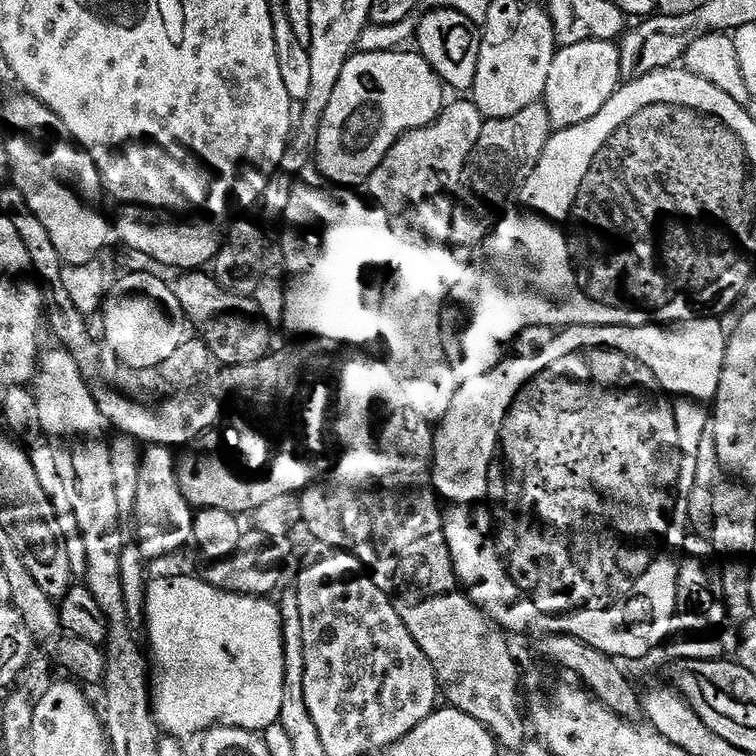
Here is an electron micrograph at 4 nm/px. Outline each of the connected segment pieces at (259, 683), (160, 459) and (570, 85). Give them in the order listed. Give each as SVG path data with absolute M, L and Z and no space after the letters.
M160 576L149 579L148 593L144 603L144 624L148 628L146 652L150 657L150 703L156 726L161 733L169 736L189 738L199 737L210 728L223 726L241 728L251 732L263 733L265 728L277 723L282 710L282 686L284 685L284 631L280 609L271 599L263 596L239 596L236 592L223 592L210 586L207 580L196 576Z
M148 446L143 449L140 469L134 472L138 482L134 521L136 520L136 540L141 556L145 561L160 560L179 548L193 543L192 517L194 509L186 502L180 489L176 473L177 457L173 449L163 446Z
M587 40L561 47L550 66L550 78L546 78L546 90L542 97L553 129L578 126L594 118L594 114L610 102L621 83L620 50L613 41Z

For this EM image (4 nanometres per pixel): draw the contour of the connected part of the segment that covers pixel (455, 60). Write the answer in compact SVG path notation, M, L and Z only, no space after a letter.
M433 8L423 14L425 16L419 17L414 33L415 43L420 43L418 45L420 55L426 58L426 62L430 62L432 69L439 74L440 79L444 81L449 89L457 88L460 91L457 93L467 93L472 87L474 74L478 70L478 54L482 43L482 37L480 37L481 29L473 20L466 18L466 14L462 14L453 8Z

